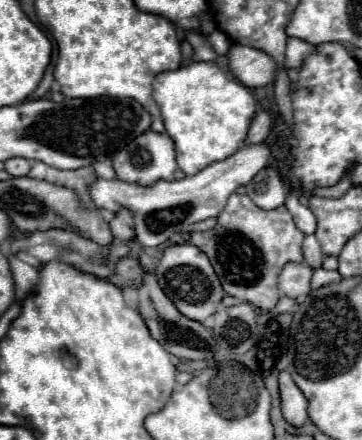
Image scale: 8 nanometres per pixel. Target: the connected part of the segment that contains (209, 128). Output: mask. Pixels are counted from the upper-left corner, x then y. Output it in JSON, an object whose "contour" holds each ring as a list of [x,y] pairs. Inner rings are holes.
{"contour":[[[192,62],[178,70],[162,72],[154,80],[152,92],[168,136],[176,144],[176,162],[184,174],[196,174],[212,162],[230,158],[242,148],[256,102],[248,88],[224,74],[212,62]]]}

